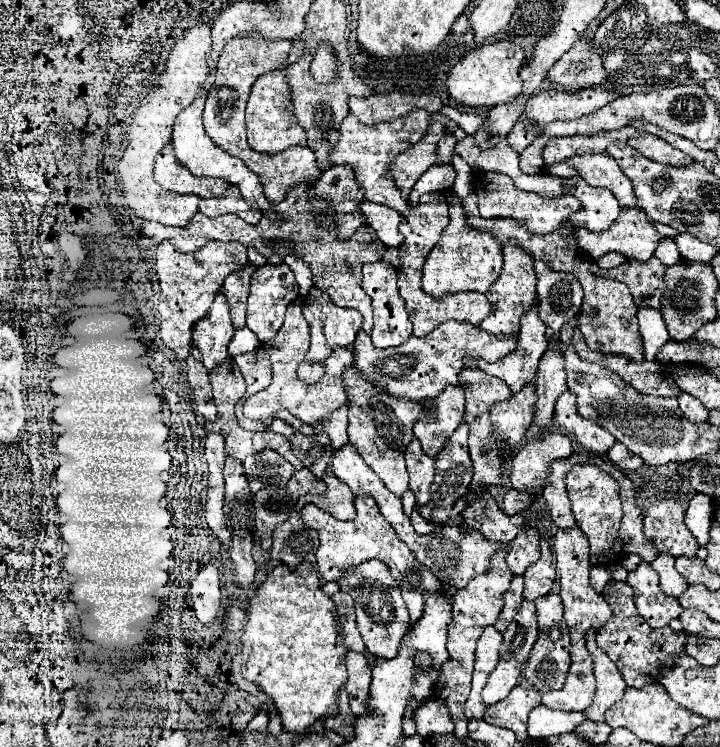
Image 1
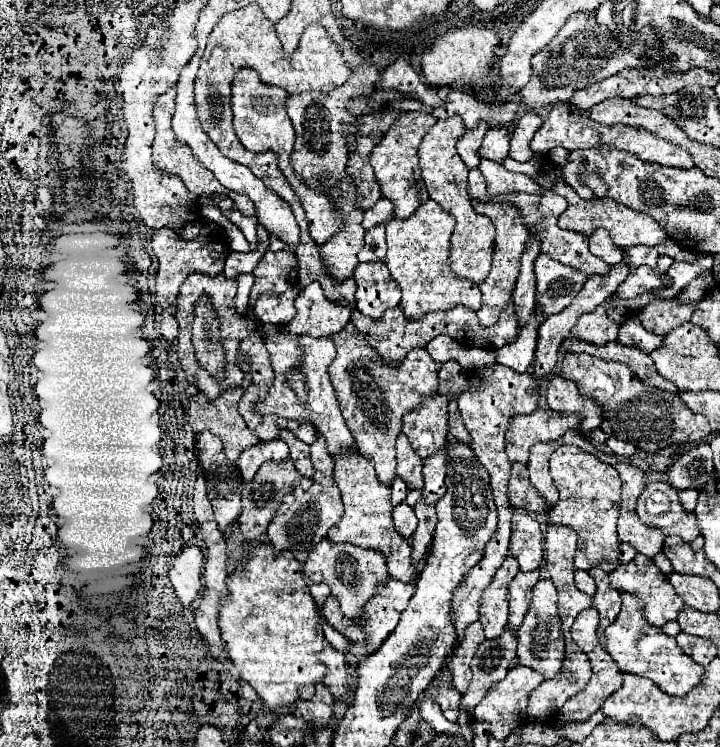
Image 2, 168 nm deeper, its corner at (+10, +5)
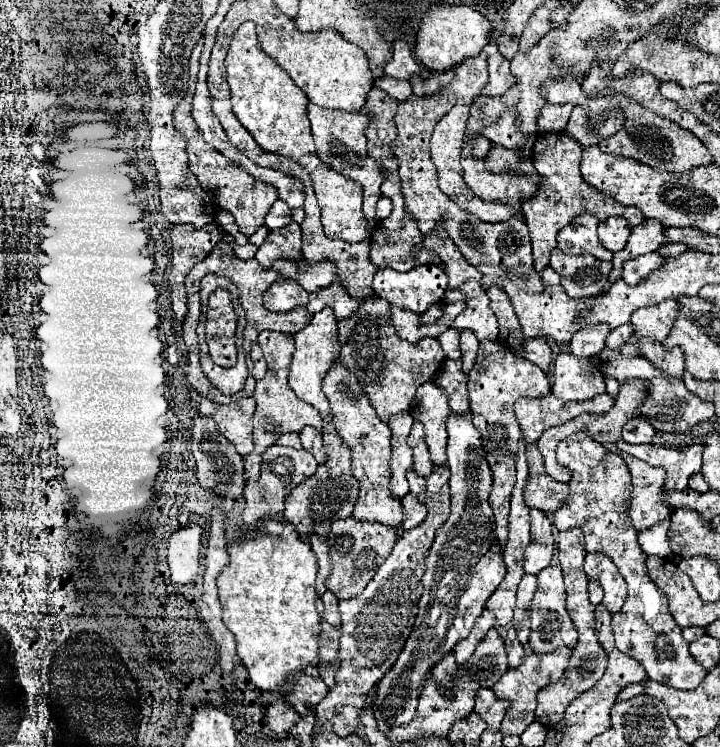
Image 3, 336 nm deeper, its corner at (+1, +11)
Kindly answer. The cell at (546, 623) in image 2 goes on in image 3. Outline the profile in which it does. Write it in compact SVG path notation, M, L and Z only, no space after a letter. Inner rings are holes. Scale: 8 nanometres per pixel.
M547 566L537 574L537 580L539 586L531 604L531 636L529 636L531 650L537 654L545 654L545 652L555 652L557 648L563 646L573 648L577 644L577 630L565 608L565 584L563 584L561 568Z

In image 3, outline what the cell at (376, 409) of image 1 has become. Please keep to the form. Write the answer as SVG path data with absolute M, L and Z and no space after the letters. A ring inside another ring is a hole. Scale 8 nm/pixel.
M383 298L361 302L359 310L351 318L341 320L337 340L341 346L337 362L341 362L349 372L357 376L377 416L387 424L393 416L409 412L417 386L431 382L439 370L441 360L445 358L437 338L423 338L417 344L401 340L391 326L389 304Z

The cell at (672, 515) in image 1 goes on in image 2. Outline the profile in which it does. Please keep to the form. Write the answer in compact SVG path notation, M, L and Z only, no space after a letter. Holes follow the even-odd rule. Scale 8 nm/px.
M650 482L636 504L638 518L646 524L658 526L666 536L680 536L692 542L698 536L698 522L694 512L684 510L678 492L666 482Z

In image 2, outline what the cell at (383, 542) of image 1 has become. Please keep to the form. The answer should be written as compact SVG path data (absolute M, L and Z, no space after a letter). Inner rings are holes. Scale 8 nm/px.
M340 450L336 456L336 472L334 480L342 492L344 500L344 516L342 520L328 532L328 540L332 542L352 542L362 548L382 550L388 562L388 572L392 578L410 582L414 578L414 566L410 564L410 544L402 538L392 524L392 502L390 502L390 486L378 482L374 472L374 464L360 454L360 450Z

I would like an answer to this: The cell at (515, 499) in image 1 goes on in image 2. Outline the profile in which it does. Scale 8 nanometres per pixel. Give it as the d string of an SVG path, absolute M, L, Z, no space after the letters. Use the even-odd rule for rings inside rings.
M520 462L512 464L512 478L510 478L510 506L512 508L522 508L526 512L544 512L546 500L538 494L538 490L534 490L534 486L528 480L528 470L526 466L522 466Z

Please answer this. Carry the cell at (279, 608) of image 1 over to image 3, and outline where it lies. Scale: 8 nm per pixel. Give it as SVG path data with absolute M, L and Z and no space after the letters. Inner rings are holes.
M269 520L261 526L267 536L239 540L229 546L231 562L217 578L223 624L233 632L237 656L249 672L249 680L261 690L275 690L289 676L319 664L317 640L321 616L317 614L315 574L317 558L309 542L299 540L291 524Z

